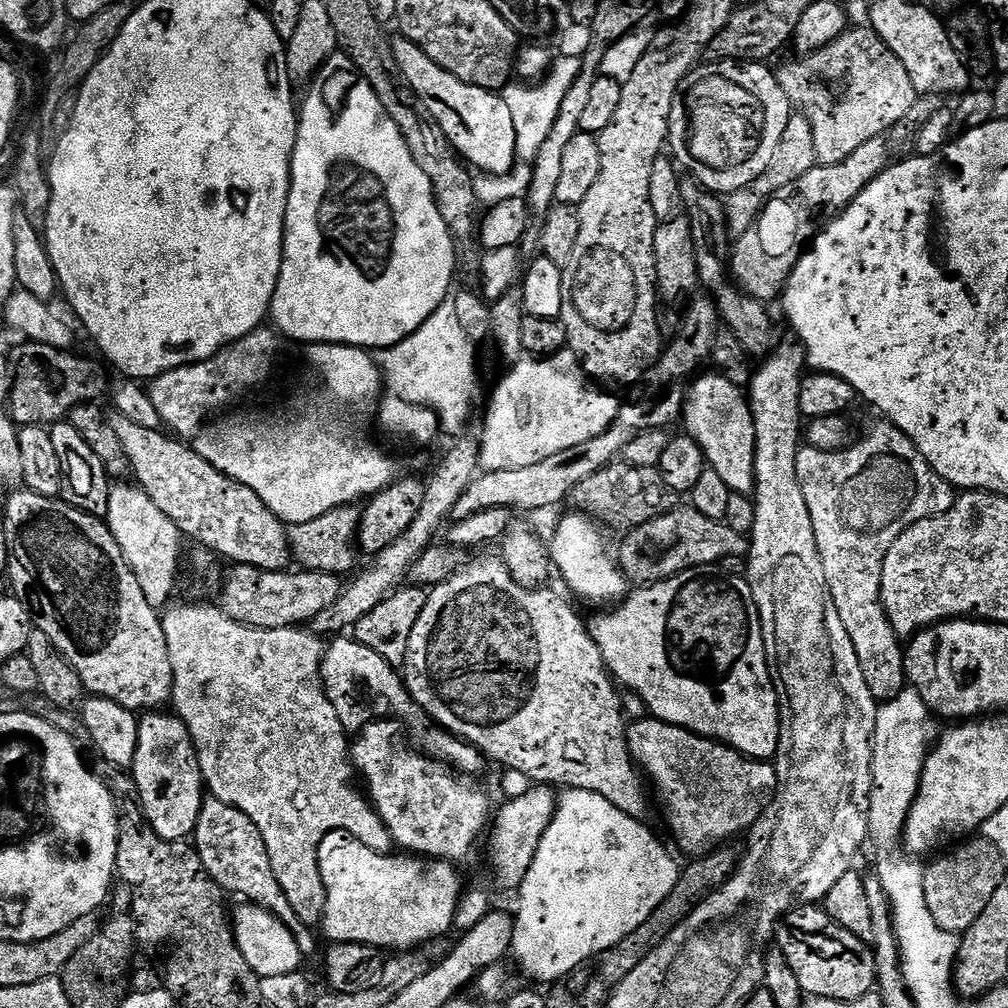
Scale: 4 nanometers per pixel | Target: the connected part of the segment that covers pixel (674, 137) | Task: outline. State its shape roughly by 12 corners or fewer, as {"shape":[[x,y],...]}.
{"shape":[[767,63],[693,68],[667,147],[701,188],[766,174],[794,109]]}

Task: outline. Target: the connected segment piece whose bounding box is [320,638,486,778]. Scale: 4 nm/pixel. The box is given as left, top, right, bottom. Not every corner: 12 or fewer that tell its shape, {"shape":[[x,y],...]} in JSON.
{"shape":[[354,638],[320,674],[345,732],[412,720],[415,747],[476,778],[484,753],[412,701],[401,673]]}

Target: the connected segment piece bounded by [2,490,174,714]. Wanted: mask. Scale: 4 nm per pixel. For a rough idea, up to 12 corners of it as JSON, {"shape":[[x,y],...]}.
{"shape":[[3,501],[11,591],[85,693],[172,699],[161,613],[99,516]]}

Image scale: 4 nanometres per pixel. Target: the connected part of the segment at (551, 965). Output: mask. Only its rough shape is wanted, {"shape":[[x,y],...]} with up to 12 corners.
{"shape":[[602,794],[559,797],[510,956],[561,980],[682,871]]}

